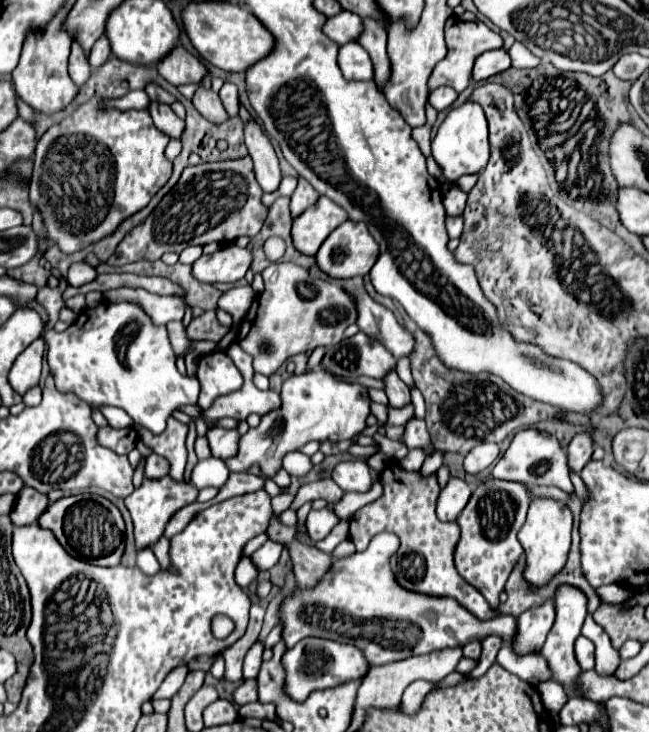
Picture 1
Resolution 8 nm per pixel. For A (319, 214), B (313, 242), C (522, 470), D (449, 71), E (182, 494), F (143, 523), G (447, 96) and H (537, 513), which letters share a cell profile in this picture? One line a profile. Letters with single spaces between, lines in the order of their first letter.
A B
C
D
E F
G
H

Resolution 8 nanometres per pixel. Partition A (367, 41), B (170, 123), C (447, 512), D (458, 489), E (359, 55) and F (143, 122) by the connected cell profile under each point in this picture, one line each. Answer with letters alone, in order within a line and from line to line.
A
B
C D
E
F

